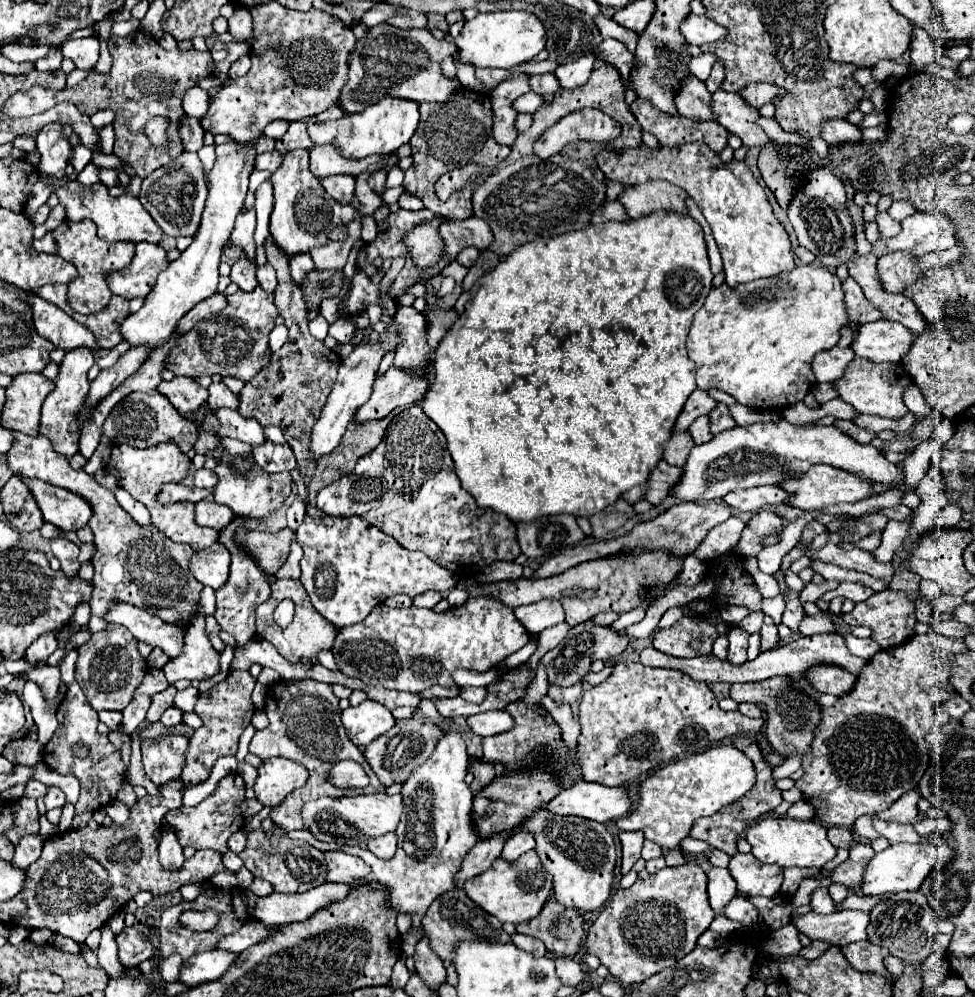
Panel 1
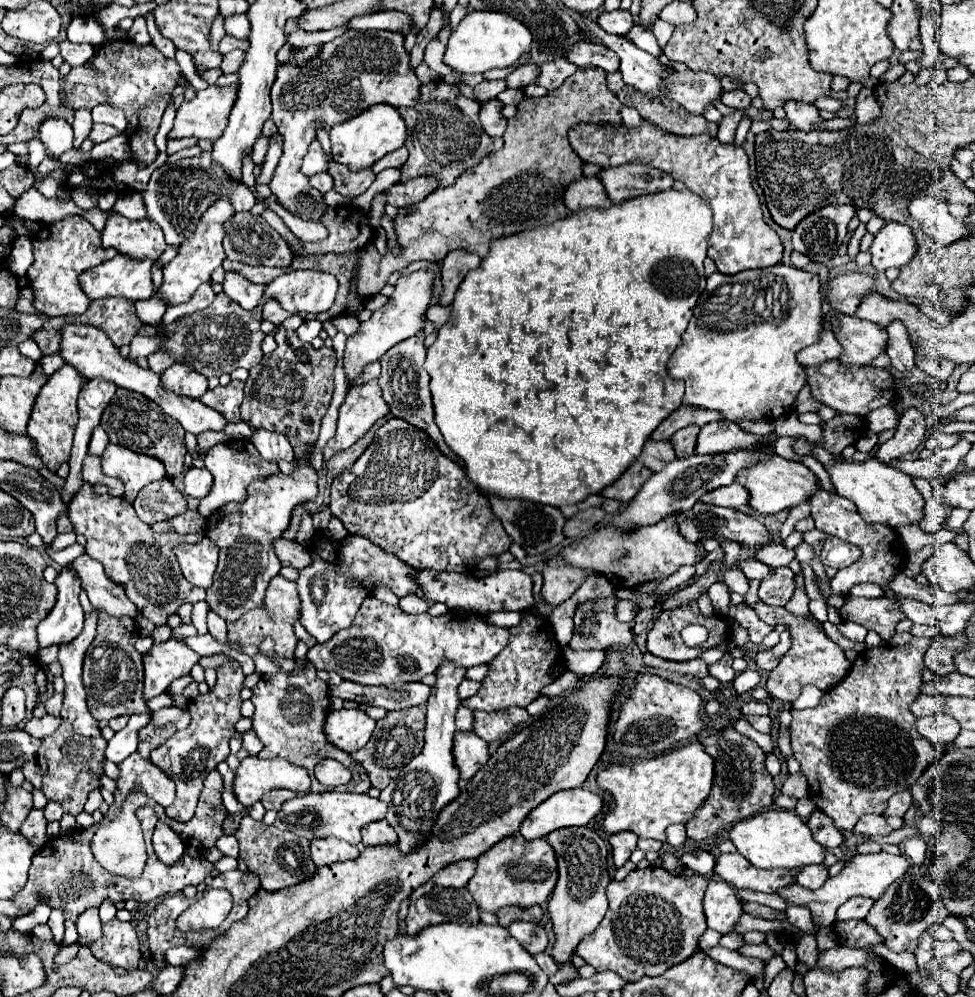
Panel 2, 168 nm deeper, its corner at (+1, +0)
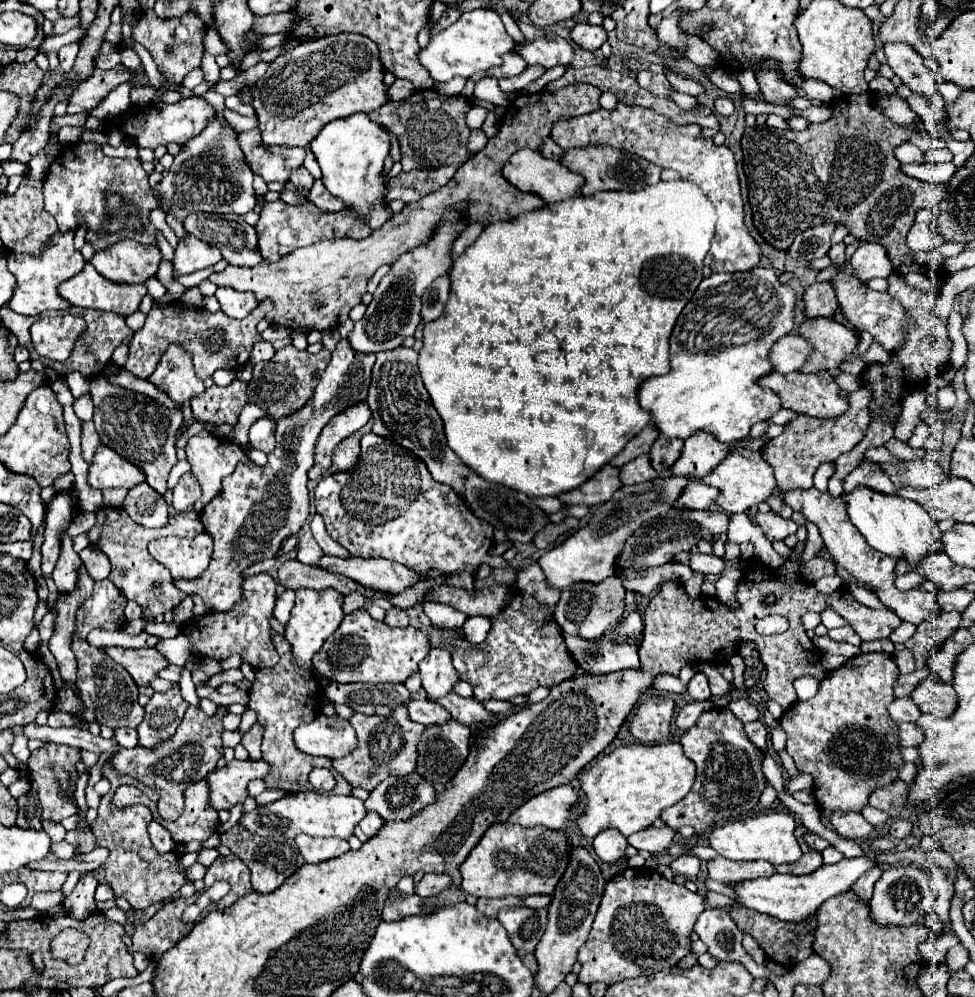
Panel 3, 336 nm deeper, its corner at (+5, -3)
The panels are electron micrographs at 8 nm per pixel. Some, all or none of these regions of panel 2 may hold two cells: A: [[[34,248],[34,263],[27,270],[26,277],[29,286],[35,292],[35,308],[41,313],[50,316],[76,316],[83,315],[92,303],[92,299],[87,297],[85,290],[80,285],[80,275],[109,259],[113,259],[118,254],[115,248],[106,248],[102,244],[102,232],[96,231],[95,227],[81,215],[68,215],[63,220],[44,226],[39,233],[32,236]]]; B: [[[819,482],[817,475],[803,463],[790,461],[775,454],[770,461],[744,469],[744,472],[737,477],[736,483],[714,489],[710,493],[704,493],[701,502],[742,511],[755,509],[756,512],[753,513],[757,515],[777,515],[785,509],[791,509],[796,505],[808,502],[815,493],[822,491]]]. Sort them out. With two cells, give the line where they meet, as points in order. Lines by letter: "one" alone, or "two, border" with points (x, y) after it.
A: one
B: two, border (736, 483), (738, 482), (748, 491), (750, 508)

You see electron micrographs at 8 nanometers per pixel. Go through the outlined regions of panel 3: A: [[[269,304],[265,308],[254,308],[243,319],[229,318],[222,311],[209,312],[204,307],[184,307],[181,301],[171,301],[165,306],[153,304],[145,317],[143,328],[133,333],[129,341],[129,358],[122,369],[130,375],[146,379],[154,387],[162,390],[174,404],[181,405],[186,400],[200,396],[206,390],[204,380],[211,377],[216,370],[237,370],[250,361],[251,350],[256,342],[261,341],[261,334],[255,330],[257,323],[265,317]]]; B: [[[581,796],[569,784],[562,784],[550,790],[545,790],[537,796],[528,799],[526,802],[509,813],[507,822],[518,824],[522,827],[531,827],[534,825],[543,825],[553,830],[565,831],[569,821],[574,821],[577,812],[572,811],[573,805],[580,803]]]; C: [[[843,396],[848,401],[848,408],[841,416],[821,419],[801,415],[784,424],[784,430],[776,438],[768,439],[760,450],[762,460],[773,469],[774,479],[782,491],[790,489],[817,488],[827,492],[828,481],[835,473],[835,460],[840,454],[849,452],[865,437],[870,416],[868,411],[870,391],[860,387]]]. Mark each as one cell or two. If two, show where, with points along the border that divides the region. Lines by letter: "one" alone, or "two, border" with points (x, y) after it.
A: two, border (146, 379), (164, 350), (175, 342), (191, 355), (196, 375), (203, 380)
B: one
C: two, border (834, 463), (832, 461), (825, 461), (814, 472), (812, 475), (813, 486)

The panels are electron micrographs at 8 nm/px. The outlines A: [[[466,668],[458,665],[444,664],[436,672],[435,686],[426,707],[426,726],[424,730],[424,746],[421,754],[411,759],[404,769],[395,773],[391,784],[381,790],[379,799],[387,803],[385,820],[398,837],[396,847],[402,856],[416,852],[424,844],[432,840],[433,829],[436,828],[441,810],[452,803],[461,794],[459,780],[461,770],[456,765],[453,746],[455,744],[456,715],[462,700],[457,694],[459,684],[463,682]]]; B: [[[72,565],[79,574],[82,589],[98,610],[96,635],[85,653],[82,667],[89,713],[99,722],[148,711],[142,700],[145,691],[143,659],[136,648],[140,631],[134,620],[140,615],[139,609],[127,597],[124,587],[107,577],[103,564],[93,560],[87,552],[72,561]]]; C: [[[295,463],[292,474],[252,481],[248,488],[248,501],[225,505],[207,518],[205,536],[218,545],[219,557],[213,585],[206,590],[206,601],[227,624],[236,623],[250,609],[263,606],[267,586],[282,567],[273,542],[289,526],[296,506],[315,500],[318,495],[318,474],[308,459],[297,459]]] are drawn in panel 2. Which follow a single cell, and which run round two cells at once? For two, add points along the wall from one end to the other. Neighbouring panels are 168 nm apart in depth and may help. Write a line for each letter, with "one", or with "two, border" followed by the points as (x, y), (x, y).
A: one
B: two, border (98, 612), (103, 611), (116, 617), (127, 616), (133, 620)
C: one

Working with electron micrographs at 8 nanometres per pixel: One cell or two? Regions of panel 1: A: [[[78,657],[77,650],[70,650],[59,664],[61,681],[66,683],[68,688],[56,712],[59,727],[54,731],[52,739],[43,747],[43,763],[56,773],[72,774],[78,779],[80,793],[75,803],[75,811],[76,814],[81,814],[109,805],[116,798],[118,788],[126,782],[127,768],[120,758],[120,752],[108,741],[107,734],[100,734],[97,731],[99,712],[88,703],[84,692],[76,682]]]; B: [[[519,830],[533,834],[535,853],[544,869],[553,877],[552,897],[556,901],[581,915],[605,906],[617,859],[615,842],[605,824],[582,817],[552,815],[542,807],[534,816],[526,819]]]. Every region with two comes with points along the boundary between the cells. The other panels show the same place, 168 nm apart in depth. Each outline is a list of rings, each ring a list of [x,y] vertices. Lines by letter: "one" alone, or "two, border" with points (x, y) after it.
A: one
B: one

